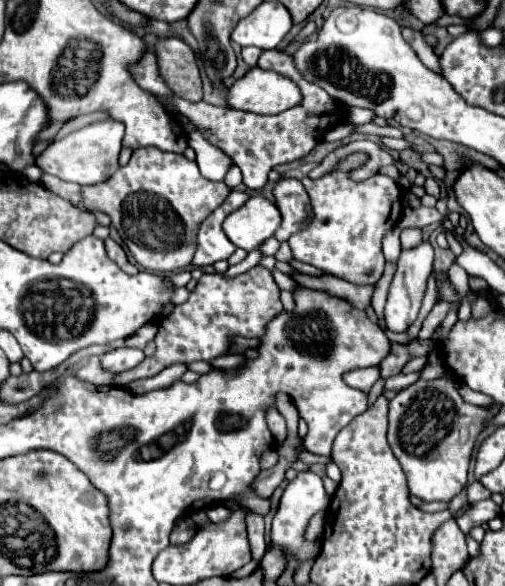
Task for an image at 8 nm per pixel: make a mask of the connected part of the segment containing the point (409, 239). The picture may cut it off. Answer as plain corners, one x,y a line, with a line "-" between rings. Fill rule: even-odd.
412,227
412,229
404,229
402,235
400,235
400,241
402,241
402,247
404,249
410,249
410,247
416,247
418,243
422,243
422,231

